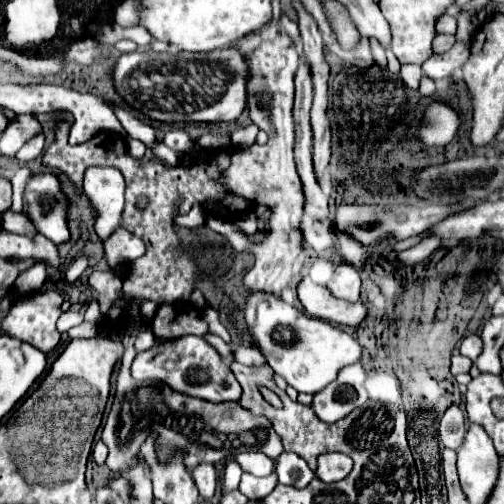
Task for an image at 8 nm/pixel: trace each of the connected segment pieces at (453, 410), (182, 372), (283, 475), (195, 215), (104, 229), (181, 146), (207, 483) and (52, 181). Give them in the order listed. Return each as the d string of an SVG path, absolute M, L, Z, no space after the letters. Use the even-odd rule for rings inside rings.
M451 405L445 415L441 417L439 423L439 439L443 441L445 447L449 449L457 449L463 443L463 435L465 435L465 417L459 405Z
M195 335L171 339L151 347L149 351L137 353L131 367L131 375L133 379L139 379L139 381L155 379L155 381L167 383L171 391L181 391L183 395L207 399L209 403L227 403L227 401L237 403L243 393L239 381L235 379L229 365L223 363L217 349L211 347L203 337L195 337Z
M283 453L277 459L277 481L291 487L305 487L313 479L313 471L307 467L307 463L295 455L295 453Z
M194 205L192 209L185 215L178 215L175 223L183 228L195 228L203 225L205 222L205 214L199 205Z
M90 167L84 174L83 188L95 211L95 233L105 241L121 223L125 179L113 167Z
M185 129L169 131L169 133L165 135L163 143L165 143L169 149L177 151L177 153L187 153L187 151L193 147L193 141L191 141L191 137L189 137L189 133L187 133Z
M201 463L201 465L197 465L191 471L191 475L195 479L195 485L197 485L201 497L203 499L211 499L217 487L217 472L215 467L209 465L209 463Z
M39 173L31 177L25 187L25 201L27 215L33 221L27 221L27 237L33 239L39 231L57 245L69 239L69 231L65 227L67 199L61 193L59 181L53 173Z

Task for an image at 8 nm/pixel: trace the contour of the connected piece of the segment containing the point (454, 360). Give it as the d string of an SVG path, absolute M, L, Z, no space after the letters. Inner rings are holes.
M453 355L453 357L451 357L451 373L453 373L453 375L469 373L471 365L473 365L473 361L467 359L467 357L463 357L463 355Z

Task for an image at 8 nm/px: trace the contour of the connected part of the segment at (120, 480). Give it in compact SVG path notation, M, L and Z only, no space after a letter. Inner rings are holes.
M121 475L121 477L115 477L115 479L111 479L109 483L107 483L107 487L111 487L119 497L123 497L123 499L129 499L131 497L131 483Z

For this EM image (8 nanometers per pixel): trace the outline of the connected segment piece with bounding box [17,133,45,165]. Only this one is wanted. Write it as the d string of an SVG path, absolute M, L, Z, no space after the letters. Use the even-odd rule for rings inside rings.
M40 133L28 141L17 153L17 161L23 165L25 161L33 161L40 155L40 150L43 149L45 142L44 133Z

